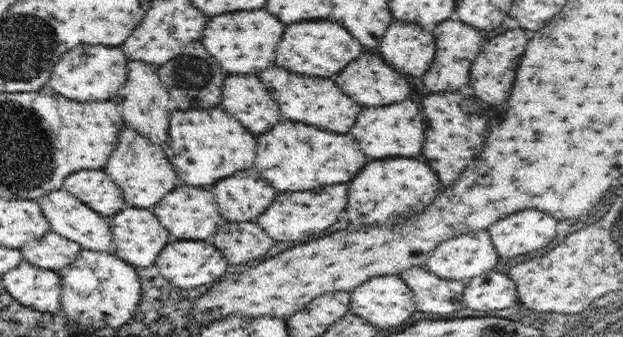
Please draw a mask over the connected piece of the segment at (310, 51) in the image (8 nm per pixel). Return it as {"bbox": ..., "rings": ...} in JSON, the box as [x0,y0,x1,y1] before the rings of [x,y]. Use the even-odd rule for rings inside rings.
{"bbox":[276,19,362,77],"rings":[[[328,19],[300,21],[286,27],[276,51],[276,65],[304,75],[330,77],[340,73],[352,59],[358,59],[360,53],[362,53],[362,45],[340,23]]]}

